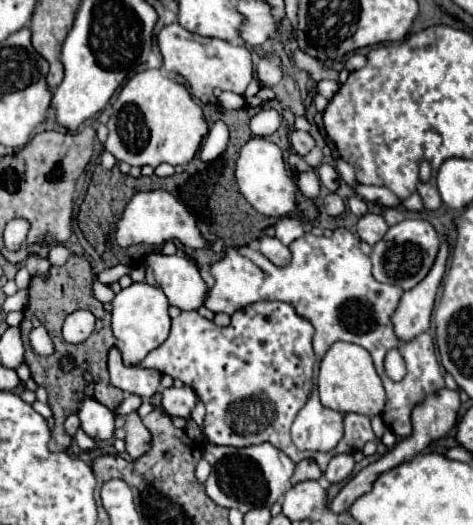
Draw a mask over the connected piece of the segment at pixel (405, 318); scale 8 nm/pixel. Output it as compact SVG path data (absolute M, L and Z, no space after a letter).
M442 244L438 258L432 270L428 272L428 276L418 286L402 294L392 314L392 326L398 340L410 342L418 334L424 334L426 330L430 330L430 316L432 316L440 280L446 270L446 258L448 258L448 244Z

